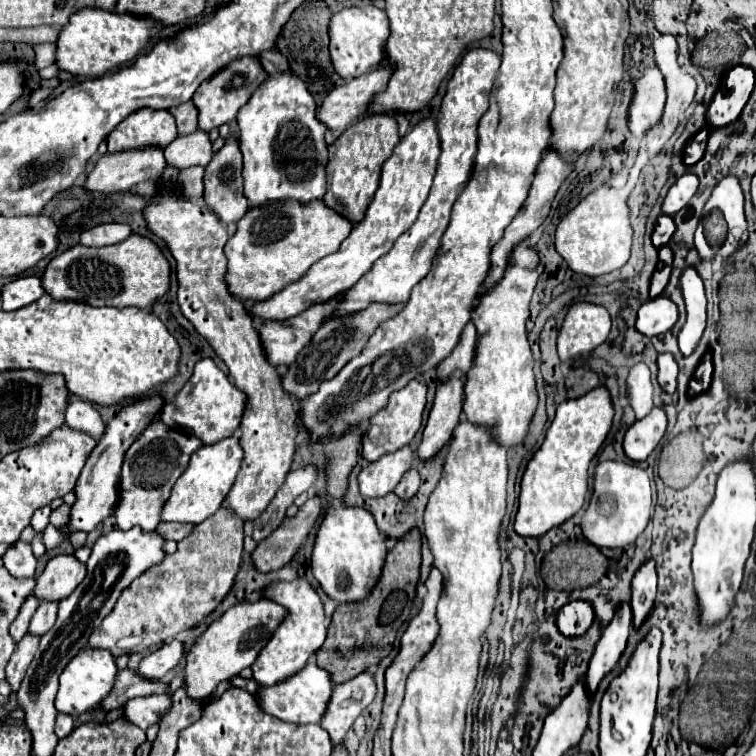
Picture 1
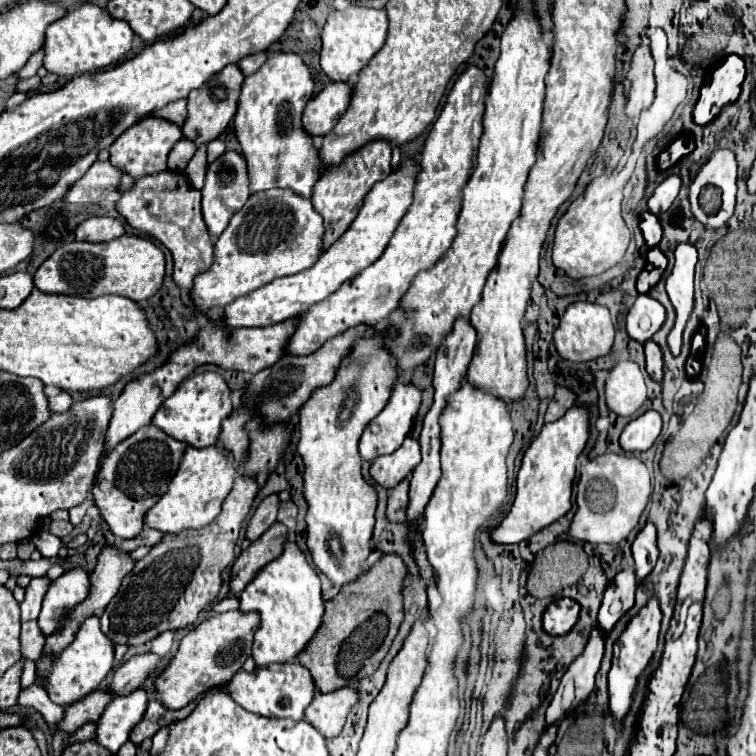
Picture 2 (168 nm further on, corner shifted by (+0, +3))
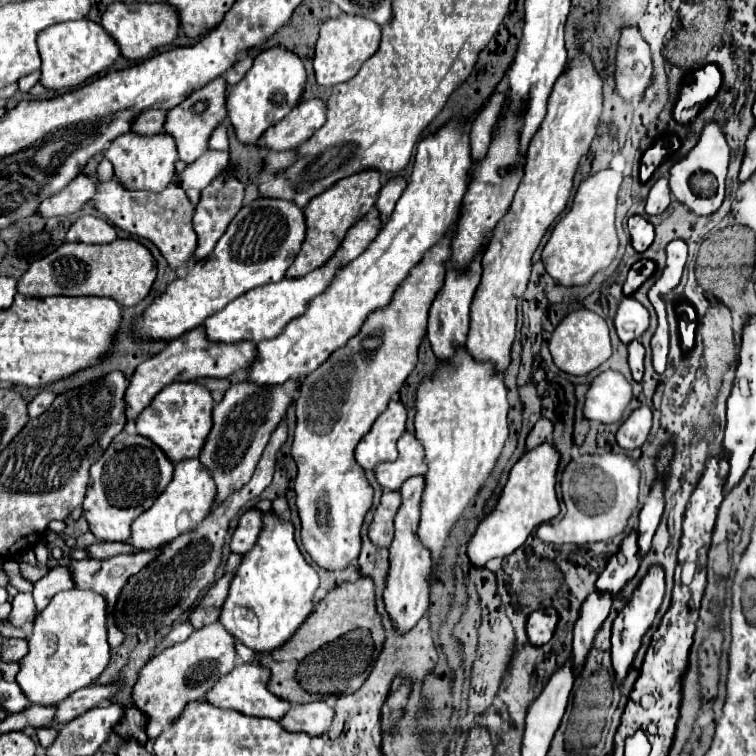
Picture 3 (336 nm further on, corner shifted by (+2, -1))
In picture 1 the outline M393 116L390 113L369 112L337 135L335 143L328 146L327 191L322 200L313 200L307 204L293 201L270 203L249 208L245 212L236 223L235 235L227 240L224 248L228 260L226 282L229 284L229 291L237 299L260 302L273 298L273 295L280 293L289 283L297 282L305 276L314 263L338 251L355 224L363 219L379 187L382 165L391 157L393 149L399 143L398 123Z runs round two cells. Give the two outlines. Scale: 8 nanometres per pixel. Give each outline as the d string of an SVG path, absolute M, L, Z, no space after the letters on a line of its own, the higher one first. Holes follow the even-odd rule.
M369 112L361 120L347 127L337 135L335 143L328 146L329 163L327 165L327 191L323 202L357 224L363 219L375 192L379 187L382 165L391 157L393 149L399 143L399 129L394 114Z
M313 200L307 204L287 201L249 208L236 225L235 235L227 240L224 248L228 260L226 282L229 284L229 291L232 291L237 299L255 302L273 298L273 295L280 293L289 283L301 279L314 263L338 251L338 247L355 227L348 217L337 213L323 200Z

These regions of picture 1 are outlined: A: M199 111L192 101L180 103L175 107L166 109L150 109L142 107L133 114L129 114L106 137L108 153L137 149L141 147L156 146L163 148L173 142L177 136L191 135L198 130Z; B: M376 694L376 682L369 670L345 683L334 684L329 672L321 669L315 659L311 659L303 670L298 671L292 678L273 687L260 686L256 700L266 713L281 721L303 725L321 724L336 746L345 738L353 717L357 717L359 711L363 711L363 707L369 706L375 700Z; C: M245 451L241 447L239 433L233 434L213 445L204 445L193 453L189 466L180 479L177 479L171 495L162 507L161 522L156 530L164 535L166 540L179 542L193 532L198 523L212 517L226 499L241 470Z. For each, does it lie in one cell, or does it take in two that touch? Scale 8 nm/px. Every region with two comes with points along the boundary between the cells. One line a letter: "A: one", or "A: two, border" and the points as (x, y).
A: two, border (168, 109), (175, 119), (176, 133), (178, 135)
B: two, border (334, 684), (328, 706), (320, 721), (321, 723)
C: two, border (162, 522), (190, 522), (196, 525)

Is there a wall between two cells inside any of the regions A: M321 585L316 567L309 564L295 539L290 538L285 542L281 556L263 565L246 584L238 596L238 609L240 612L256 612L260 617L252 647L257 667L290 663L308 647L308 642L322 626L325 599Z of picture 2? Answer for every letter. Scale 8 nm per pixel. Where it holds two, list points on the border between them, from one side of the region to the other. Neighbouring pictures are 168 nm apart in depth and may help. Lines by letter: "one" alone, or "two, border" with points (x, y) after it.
A: one

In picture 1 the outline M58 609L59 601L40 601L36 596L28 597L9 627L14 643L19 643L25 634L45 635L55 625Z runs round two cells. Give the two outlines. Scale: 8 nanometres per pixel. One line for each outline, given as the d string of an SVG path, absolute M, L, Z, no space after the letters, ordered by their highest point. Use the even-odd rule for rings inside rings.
M36 596L28 597L25 604L21 607L21 610L19 610L16 619L11 623L9 633L15 644L19 643L25 634L28 634L31 618L33 618L39 603L40 600Z
M40 601L33 618L31 618L28 634L45 635L55 625L58 609L59 601Z

